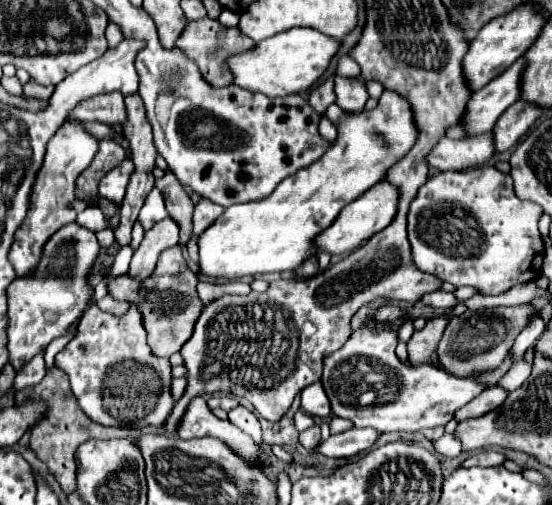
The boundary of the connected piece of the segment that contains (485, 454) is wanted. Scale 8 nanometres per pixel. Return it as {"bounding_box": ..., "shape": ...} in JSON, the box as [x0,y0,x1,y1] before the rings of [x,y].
{"bounding_box":[462,451,508,467],"shape":[[[478,451],[474,453],[470,459],[466,459],[462,463],[462,467],[474,467],[474,465],[502,465],[508,457],[498,453],[498,451]]]}

